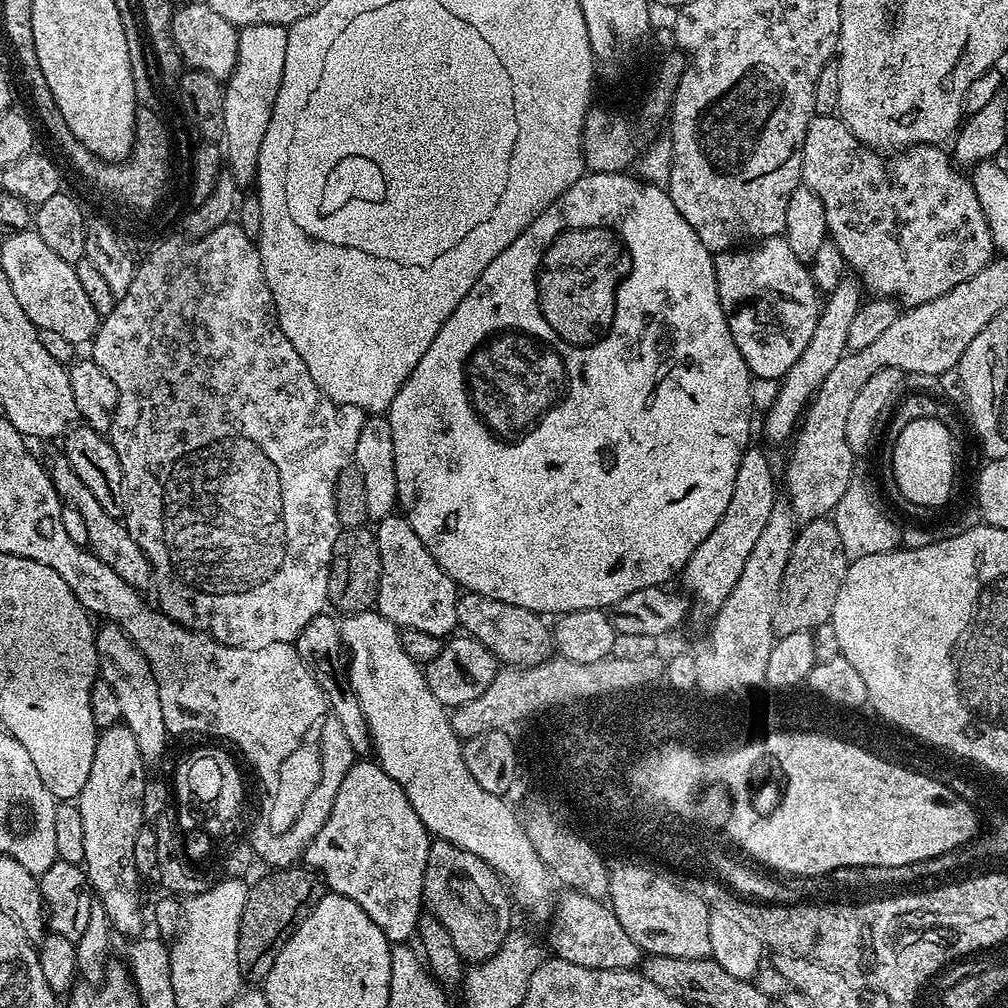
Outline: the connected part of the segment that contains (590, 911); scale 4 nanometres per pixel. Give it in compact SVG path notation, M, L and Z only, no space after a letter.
M571 890L563 894L565 896L558 900L556 922L552 926L552 948L556 951L553 953L559 959L594 970L632 970L641 963L640 947L636 945L634 938L630 938L630 934L626 934L626 930L622 930L622 922L618 922L604 900L595 900Z

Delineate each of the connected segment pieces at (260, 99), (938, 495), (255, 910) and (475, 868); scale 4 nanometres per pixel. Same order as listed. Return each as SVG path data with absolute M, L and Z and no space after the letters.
M251 24L239 29L238 62L223 85L225 101L225 134L222 139L226 149L226 168L232 173L237 189L255 185L258 170L258 150L262 150L262 138L266 138L266 126L270 126L270 114L274 114L274 102L278 102L278 86L282 86L282 69L286 66L286 42L288 28L283 24Z
M931 416L906 422L902 434L891 441L892 480L897 490L920 508L940 508L952 496L952 483L956 480L956 448L952 445L951 430L942 421Z
M307 866L277 868L267 873L248 889L242 922L238 926L238 966L245 981L262 982L274 966L274 958L282 954L282 946L298 930L312 907L325 895L326 888L319 872Z
M433 839L429 843L424 898L427 909L446 926L452 945L466 962L488 960L513 931L514 900L500 874L478 854L470 854L445 840Z

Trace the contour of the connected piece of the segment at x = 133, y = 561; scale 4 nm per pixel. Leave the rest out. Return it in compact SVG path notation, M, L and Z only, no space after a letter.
M63 454L57 455L56 461L50 464L50 475L54 482L54 490L59 494L61 501L67 507L78 510L78 514L82 514L88 535L87 547L95 552L98 558L102 558L102 562L106 562L106 566L110 566L110 570L114 570L114 574L122 578L122 582L126 582L137 590L144 590L147 584L149 587L153 583L152 567L142 546L138 546L138 542L130 538L127 528L117 517L106 514L106 510L102 510L102 505L94 498L94 494L90 494L82 478L78 478L78 474L70 470L70 462L66 462Z

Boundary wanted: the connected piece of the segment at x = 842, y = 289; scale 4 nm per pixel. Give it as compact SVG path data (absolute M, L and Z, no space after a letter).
M845 274L842 282L838 282L838 286L827 293L820 310L818 326L814 326L814 338L810 338L806 350L802 350L802 358L798 358L798 362L794 362L794 366L790 366L790 370L782 377L774 404L763 413L764 436L770 443L784 444L788 439L788 443L793 439L816 389L822 386L826 374L830 374L830 370L834 370L834 366L838 366L838 362L842 362L849 351L850 321L860 309L860 292L862 293L862 285L859 279L855 275Z

